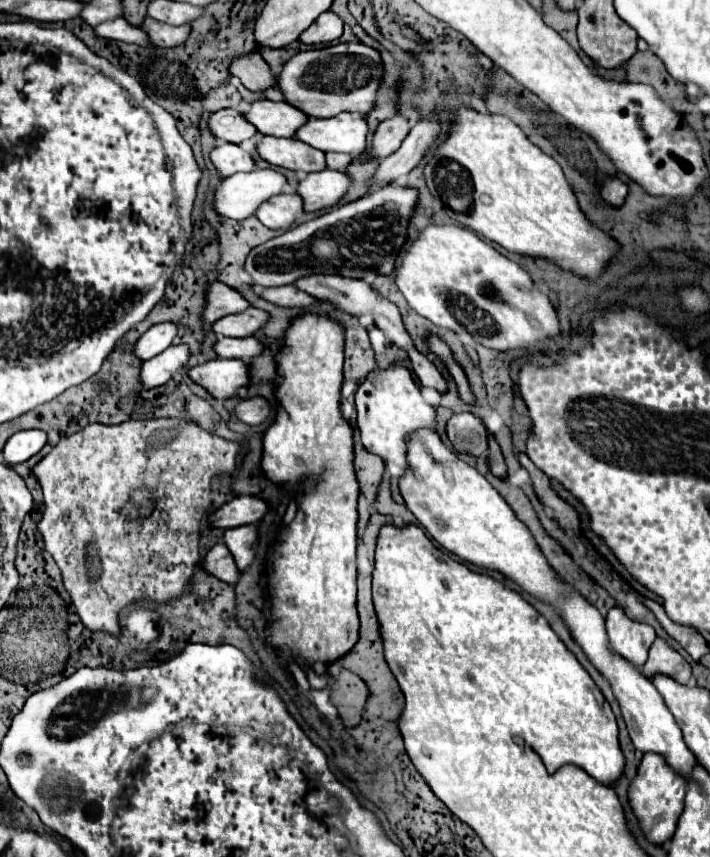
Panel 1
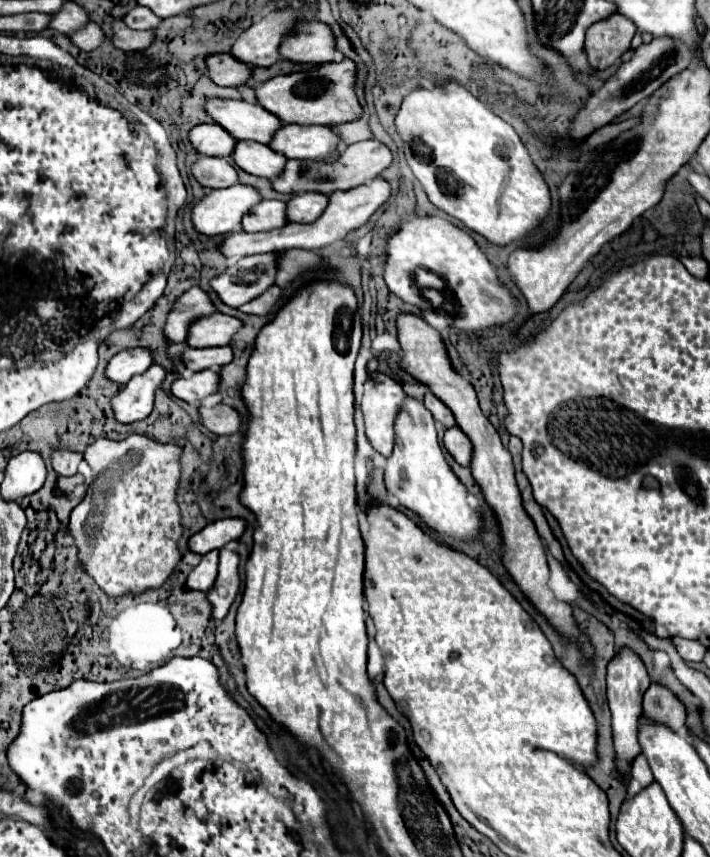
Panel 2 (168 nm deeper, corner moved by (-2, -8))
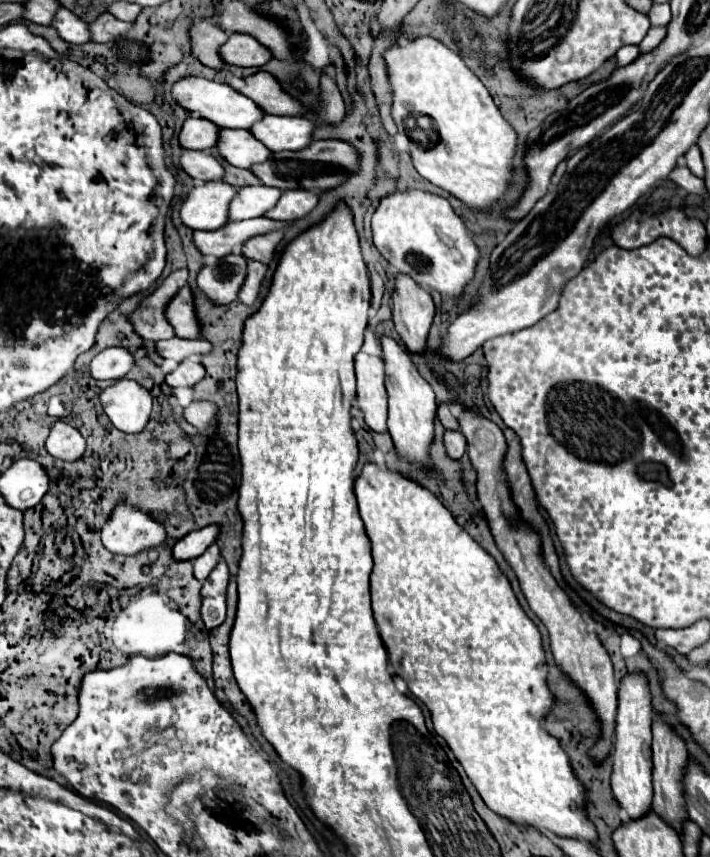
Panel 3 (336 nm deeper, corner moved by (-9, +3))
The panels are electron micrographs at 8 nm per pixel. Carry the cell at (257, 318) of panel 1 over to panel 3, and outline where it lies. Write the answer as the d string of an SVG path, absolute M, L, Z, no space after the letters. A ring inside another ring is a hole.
M188 286L180 288L170 302L166 304L164 316L168 320L168 324L174 328L174 336L178 338L196 338L200 332L200 324L196 320L194 314L194 306L192 306L192 292Z

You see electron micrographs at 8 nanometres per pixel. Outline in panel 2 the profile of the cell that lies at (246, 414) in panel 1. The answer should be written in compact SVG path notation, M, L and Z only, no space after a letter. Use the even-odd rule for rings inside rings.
M219 403L211 409L201 407L201 421L207 429L211 429L217 435L231 435L241 429L241 413L225 403Z

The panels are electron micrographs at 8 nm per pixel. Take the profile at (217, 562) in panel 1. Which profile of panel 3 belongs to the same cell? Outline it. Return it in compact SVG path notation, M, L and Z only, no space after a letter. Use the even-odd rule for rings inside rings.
M210 544L210 548L202 554L202 556L198 556L196 560L194 560L194 576L200 580L200 582L204 582L206 580L206 576L214 570L214 566L218 564L218 560L220 560L220 548L218 548L218 544Z

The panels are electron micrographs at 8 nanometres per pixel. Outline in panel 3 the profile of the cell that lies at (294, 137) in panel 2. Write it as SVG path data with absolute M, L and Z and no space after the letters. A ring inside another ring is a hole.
M264 116L250 128L252 136L270 148L270 152L306 148L312 140L312 130L314 124L302 116Z

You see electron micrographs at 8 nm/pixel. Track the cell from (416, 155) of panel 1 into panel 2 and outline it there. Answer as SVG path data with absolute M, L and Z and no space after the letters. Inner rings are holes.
M377 177L359 187L331 193L331 203L327 205L327 209L315 223L287 223L285 227L281 227L277 231L267 231L267 233L245 233L245 231L229 233L225 237L225 241L221 243L221 251L223 251L223 255L227 255L231 259L239 259L245 255L255 255L255 253L267 253L267 251L281 251L281 249L291 249L291 247L317 251L325 245L343 241L347 237L347 233L351 233L351 231L359 229L363 223L367 223L369 217L389 199L389 195L391 195L391 185L385 179Z

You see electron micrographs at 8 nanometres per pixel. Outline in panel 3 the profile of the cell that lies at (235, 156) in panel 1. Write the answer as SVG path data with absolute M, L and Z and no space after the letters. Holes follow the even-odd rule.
M182 150L180 168L192 180L200 180L200 182L222 180L222 176L224 176L224 170L214 156L204 154L204 152L194 152L194 150Z

